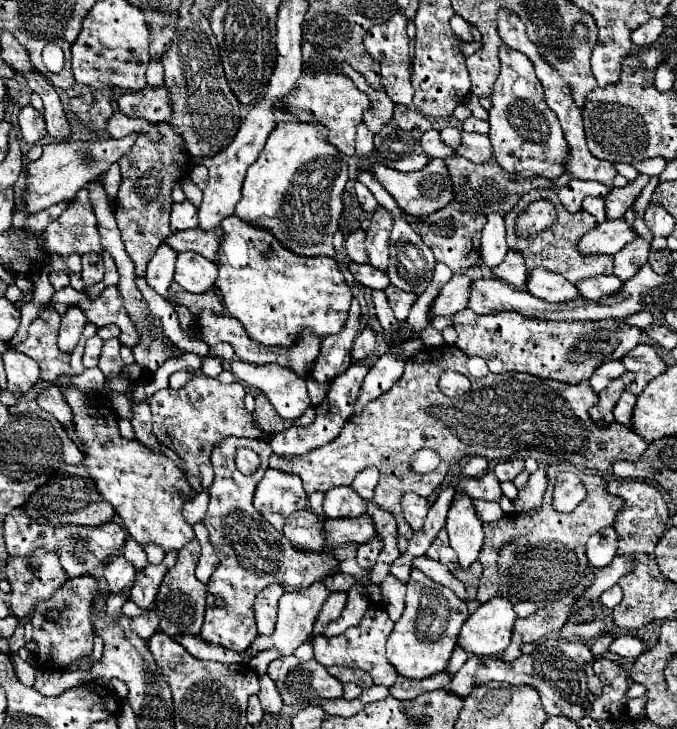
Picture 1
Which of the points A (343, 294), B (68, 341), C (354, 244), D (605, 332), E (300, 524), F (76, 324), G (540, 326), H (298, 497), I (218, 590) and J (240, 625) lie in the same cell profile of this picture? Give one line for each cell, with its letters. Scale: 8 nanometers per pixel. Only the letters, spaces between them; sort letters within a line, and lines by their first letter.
A
B F
C
D G
E
H
I J

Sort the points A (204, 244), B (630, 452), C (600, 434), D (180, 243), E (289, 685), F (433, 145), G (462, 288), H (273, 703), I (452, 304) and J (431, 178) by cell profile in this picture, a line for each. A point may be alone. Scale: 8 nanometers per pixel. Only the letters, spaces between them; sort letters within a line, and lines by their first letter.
A D
B C
E
F
G I
H
J

